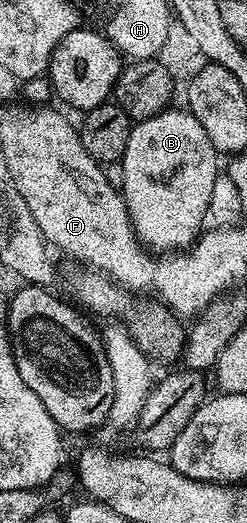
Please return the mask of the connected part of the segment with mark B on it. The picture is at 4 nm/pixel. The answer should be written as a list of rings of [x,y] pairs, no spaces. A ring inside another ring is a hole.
[[[170,106],[151,118],[134,123],[127,138],[127,150],[119,161],[119,169],[121,168],[119,191],[125,197],[133,232],[146,249],[157,254],[176,254],[188,249],[201,235],[203,231],[201,223],[206,223],[211,202],[211,186],[215,186],[215,178],[219,174],[217,160],[219,153],[211,146],[207,130],[199,126],[199,122],[188,110],[180,112],[177,106]]]

